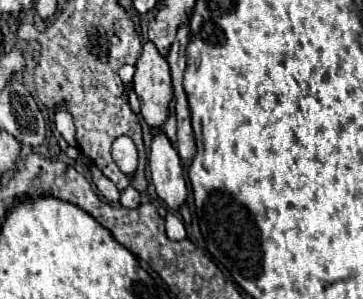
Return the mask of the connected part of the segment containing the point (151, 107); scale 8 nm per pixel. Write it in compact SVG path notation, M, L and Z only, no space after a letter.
M152 41L142 45L132 87L142 103L144 121L152 127L162 127L168 117L168 103L172 99L172 81L168 61Z

